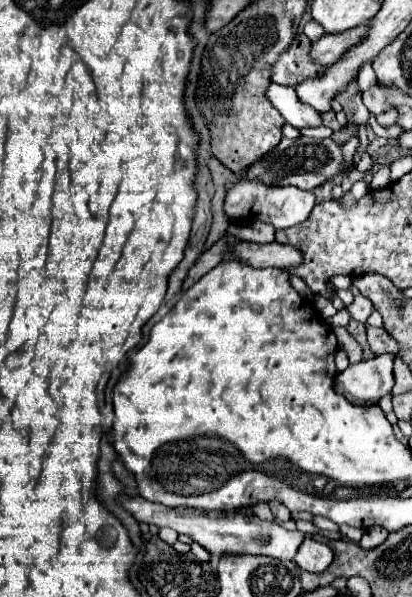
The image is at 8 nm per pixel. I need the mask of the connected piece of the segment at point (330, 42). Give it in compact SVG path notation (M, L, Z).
M355 26L351 30L339 32L339 34L323 34L319 40L311 42L311 60L315 60L317 64L331 64L335 62L335 58L339 58L339 54L343 54L343 50L347 50L347 46L353 46L355 42L359 42L359 38L363 38L363 34L367 34L367 26Z

